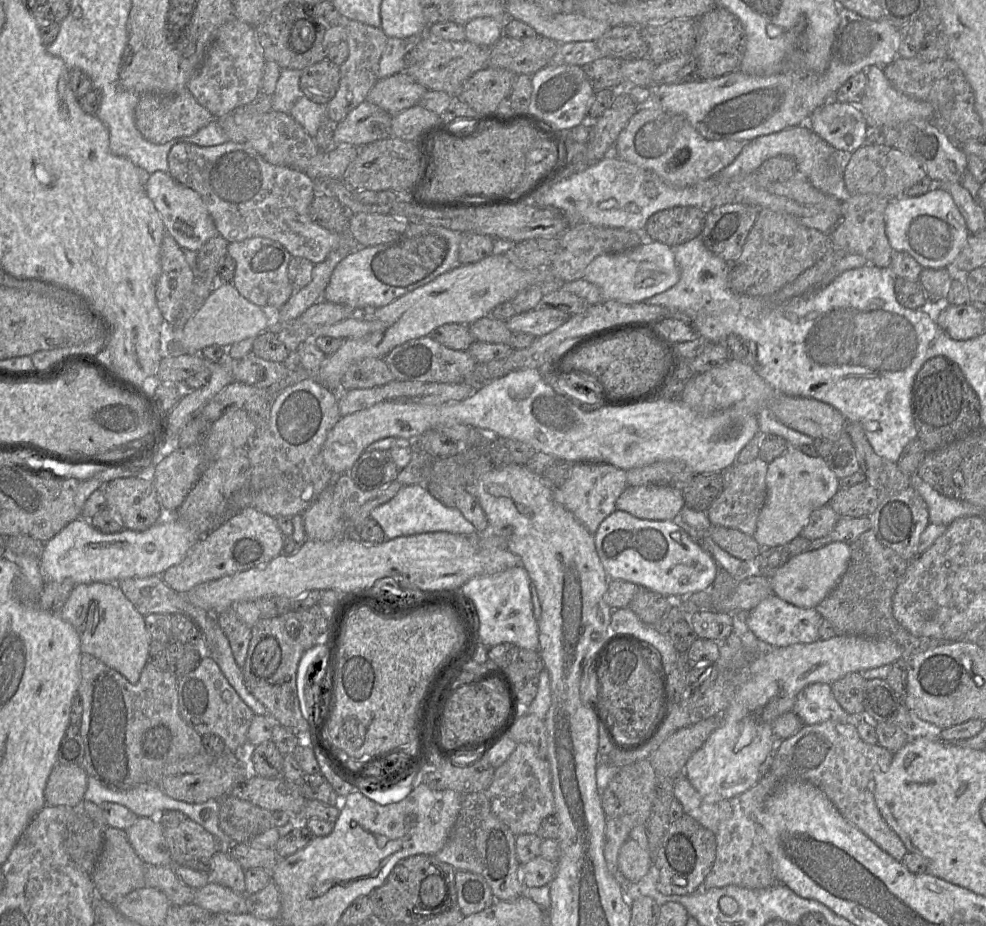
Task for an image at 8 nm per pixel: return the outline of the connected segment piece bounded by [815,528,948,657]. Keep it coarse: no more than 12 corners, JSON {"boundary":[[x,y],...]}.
{"boundary":[[872,528],[815,608],[837,635],[891,639],[905,657],[938,647],[896,620],[908,562]]}

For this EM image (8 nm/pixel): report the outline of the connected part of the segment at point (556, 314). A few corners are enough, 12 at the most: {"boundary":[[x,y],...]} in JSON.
{"boundary":[[537,307],[511,317],[512,333],[540,337],[569,318],[566,312]]}

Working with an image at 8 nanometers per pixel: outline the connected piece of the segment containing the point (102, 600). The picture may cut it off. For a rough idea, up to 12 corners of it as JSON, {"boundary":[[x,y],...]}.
{"boundary":[[116,583],[76,585],[60,616],[82,653],[132,684],[144,616]]}

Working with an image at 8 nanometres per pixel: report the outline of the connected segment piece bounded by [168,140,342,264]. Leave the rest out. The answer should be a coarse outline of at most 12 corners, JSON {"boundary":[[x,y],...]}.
{"boundary":[[227,140],[174,145],[169,174],[227,242],[266,237],[317,264],[341,233],[315,183]]}

